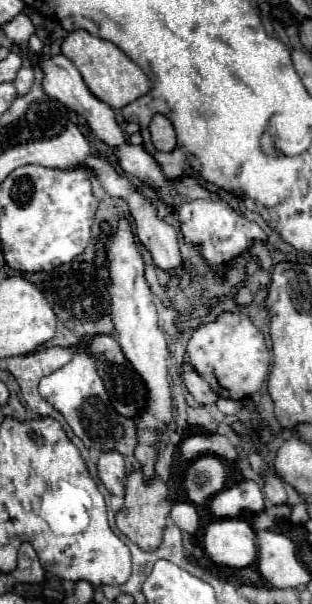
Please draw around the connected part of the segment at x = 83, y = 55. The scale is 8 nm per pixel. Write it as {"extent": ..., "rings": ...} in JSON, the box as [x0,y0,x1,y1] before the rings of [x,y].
{"extent":[61,29,151,109],"rings":[[[83,29],[73,31],[63,41],[61,53],[75,63],[75,67],[79,69],[81,77],[85,79],[89,91],[97,99],[111,105],[113,109],[123,109],[125,105],[133,103],[135,99],[139,99],[141,95],[147,95],[151,91],[151,79],[141,71],[139,65],[135,65],[131,59],[127,59],[127,55],[123,55],[123,51],[119,51],[119,47],[115,47],[113,43],[93,37]]]}

